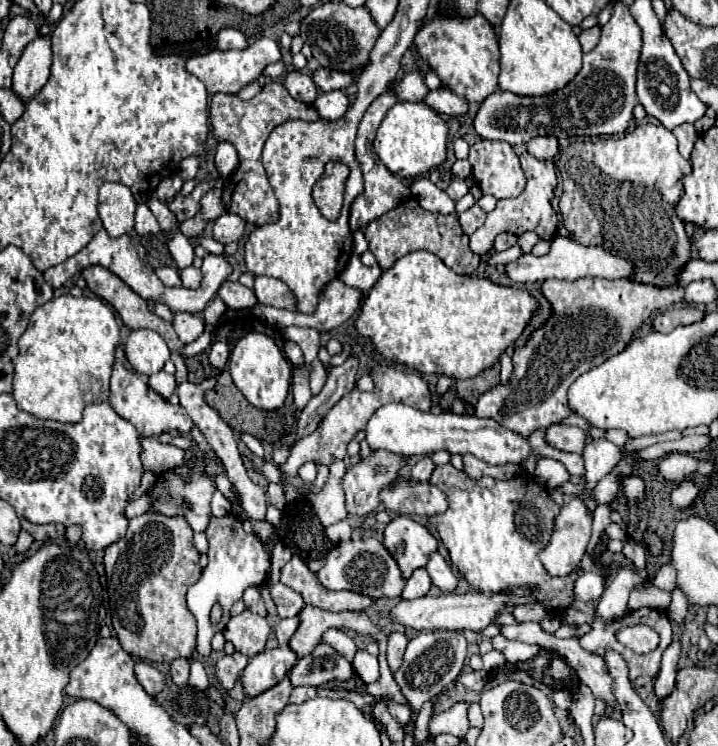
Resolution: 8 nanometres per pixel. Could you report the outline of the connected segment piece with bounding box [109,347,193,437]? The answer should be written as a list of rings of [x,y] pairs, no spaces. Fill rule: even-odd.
[[[117,347],[115,351],[115,365],[113,365],[113,377],[111,377],[111,393],[109,403],[125,421],[131,421],[135,429],[139,429],[139,437],[157,437],[161,433],[179,433],[187,435],[193,431],[193,421],[183,409],[183,405],[171,405],[159,393],[155,393],[131,367],[125,363],[125,351],[123,347]]]

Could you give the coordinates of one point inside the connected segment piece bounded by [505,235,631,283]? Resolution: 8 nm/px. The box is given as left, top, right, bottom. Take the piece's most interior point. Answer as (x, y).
(566, 260)

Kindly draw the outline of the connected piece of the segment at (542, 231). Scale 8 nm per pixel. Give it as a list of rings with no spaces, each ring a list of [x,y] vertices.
[[[521,153],[521,167],[523,173],[527,177],[527,185],[523,189],[523,193],[519,197],[511,197],[511,199],[499,199],[497,207],[487,213],[487,221],[483,227],[479,227],[471,239],[471,251],[477,255],[485,255],[491,247],[495,237],[501,231],[511,231],[515,235],[523,235],[525,231],[535,231],[541,239],[553,239],[555,237],[555,229],[557,229],[557,213],[551,207],[551,199],[553,199],[553,191],[557,187],[557,175],[555,175],[555,165],[553,161],[541,161],[537,157],[531,157],[529,153]]]

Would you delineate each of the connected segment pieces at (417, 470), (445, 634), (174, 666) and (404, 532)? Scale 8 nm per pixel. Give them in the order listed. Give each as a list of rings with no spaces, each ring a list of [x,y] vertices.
[[[419,457],[419,459],[415,461],[415,465],[413,465],[411,477],[413,477],[415,481],[429,481],[433,469],[435,469],[435,465],[433,465],[433,461],[431,461],[429,457]]]
[[[421,631],[415,639],[409,641],[403,665],[395,673],[395,681],[399,683],[407,701],[411,703],[413,715],[421,711],[425,701],[433,699],[437,693],[441,693],[445,685],[457,679],[457,675],[463,669],[465,651],[467,651],[467,641],[457,631]]]
[[[181,657],[175,659],[175,661],[171,661],[171,665],[169,665],[169,675],[171,675],[171,679],[173,679],[175,685],[179,685],[179,687],[187,685],[189,661],[187,661],[187,659],[181,659]]]
[[[407,515],[395,517],[385,527],[383,545],[387,547],[391,557],[395,557],[403,579],[409,579],[415,569],[425,567],[427,557],[437,551],[437,539]]]

